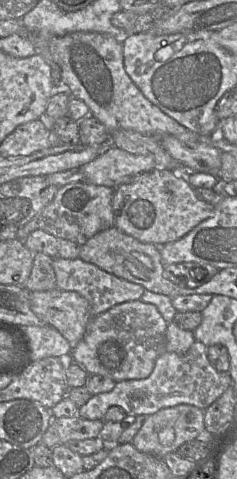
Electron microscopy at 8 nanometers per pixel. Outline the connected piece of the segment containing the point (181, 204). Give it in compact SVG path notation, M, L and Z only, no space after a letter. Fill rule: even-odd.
M155 168L119 185L114 192L112 207L115 226L120 231L159 247L184 237L199 223L212 217L215 211L214 205L199 197L181 168Z

